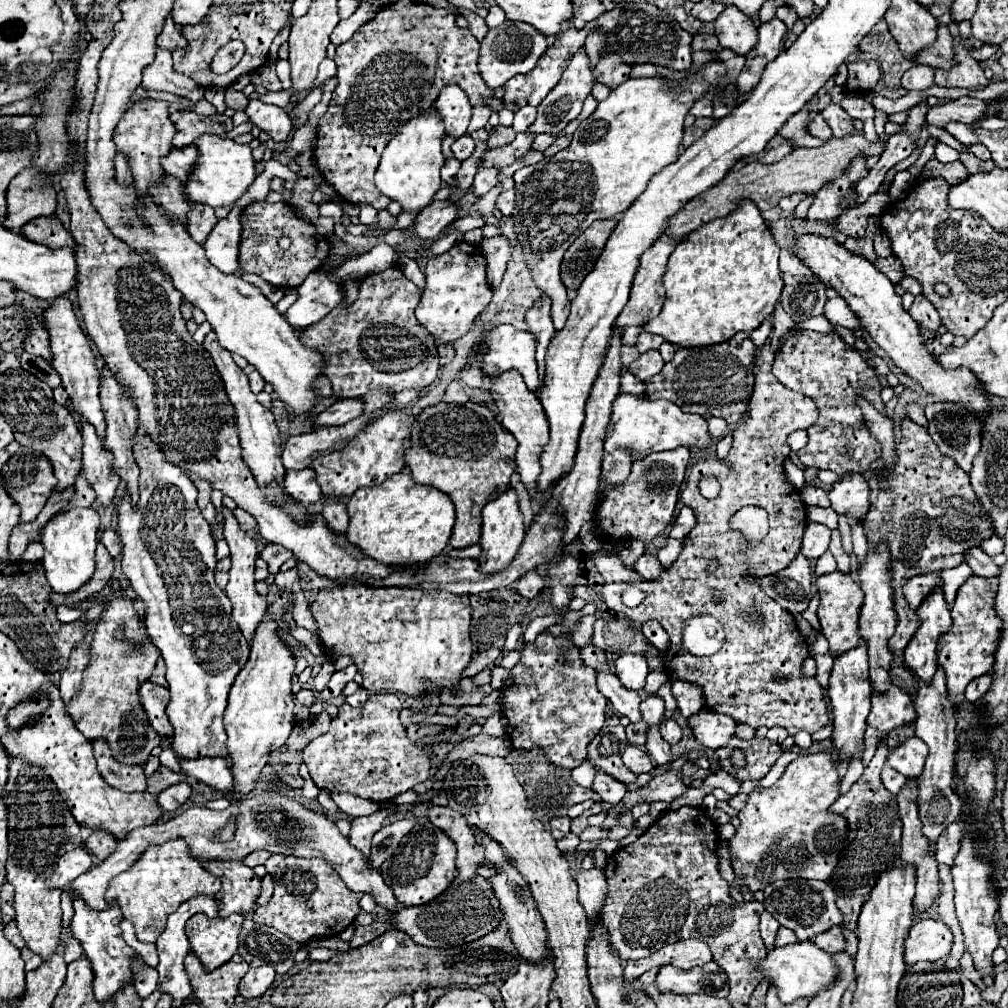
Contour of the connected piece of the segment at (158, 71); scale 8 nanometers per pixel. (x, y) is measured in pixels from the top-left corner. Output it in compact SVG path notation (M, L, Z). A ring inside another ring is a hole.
M156 49L156 59L150 67L144 69L142 87L146 91L170 91L188 99L186 111L192 111L194 105L204 99L204 87L194 83L190 77L176 73L172 67L172 53L166 49Z

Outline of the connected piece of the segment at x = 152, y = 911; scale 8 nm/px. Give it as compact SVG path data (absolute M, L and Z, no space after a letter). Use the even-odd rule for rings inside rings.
M174 839L146 849L146 853L126 873L114 877L114 885L110 885L106 891L106 901L118 901L122 915L134 923L136 937L140 941L154 943L166 925L166 917L174 913L184 901L196 895L214 897L218 891L218 877L210 877L210 873L202 869L200 861L190 857L186 843L182 839Z

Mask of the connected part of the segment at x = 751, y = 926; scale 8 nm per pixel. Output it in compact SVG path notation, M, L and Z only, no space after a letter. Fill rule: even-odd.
M682 807L678 811L666 811L646 829L642 837L626 847L619 849L618 841L614 840L581 841L576 851L593 851L598 846L610 857L604 867L608 895L606 905L602 907L602 915L604 925L610 931L610 943L618 951L620 959L640 959L668 943L676 943L688 937L712 941L706 945L712 949L712 959L728 975L728 1001L748 1003L752 991L762 981L758 973L752 973L752 959L758 963L768 953L758 929L758 919L764 911L764 905L758 901L736 901L730 895L730 885L720 877L718 871L716 823L702 809Z

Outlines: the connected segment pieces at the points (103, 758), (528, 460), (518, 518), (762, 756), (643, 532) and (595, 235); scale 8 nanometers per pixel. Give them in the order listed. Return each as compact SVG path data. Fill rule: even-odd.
M94 741L92 747L98 763L98 773L110 787L126 793L140 793L146 789L146 777L140 765L118 765L106 741Z
M510 369L510 371L504 371L500 375L490 375L492 379L492 387L490 387L490 393L492 393L492 399L494 403L498 405L498 411L502 415L502 427L506 431L510 431L516 441L518 441L518 451L516 451L516 465L518 465L518 473L520 473L520 479L522 483L526 485L534 505L544 505L548 499L550 499L550 491L542 493L538 491L536 487L536 479L538 479L538 473L540 473L540 453L542 453L542 447L548 443L548 433L550 433L550 427L546 423L546 415L544 415L544 409L540 405L540 401L536 399L536 393L530 393L522 381L522 375L516 371L516 369Z
M508 489L502 495L498 495L494 501L490 501L482 509L482 519L484 519L482 521L482 537L480 537L482 555L478 557L480 571L482 573L498 573L512 563L512 559L516 557L516 551L522 543L522 537L524 537L524 523L522 523L522 513L518 509L516 491Z
M732 737L726 747L716 751L716 755L724 771L732 771L740 781L748 781L748 779L762 779L772 769L776 759L782 755L782 747L770 743L768 739L752 737L750 741L742 741L738 737ZM734 749L744 751L746 755L746 765L742 769L734 767L730 761Z
M678 447L674 451L652 453L642 461L634 461L634 469L626 481L618 489L610 489L606 493L606 501L598 505L596 521L598 529L606 539L642 539L650 543L672 519L678 489L684 481L684 473L688 467L690 449Z
M618 219L594 221L578 239L570 245L562 261L562 281L568 289L578 289L584 277L592 271L596 259L600 257L610 233L614 231Z

